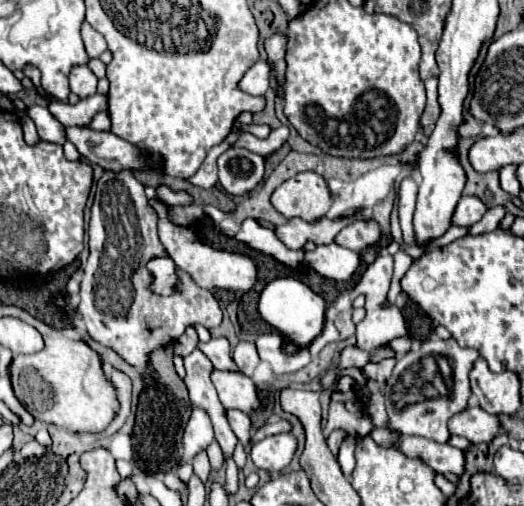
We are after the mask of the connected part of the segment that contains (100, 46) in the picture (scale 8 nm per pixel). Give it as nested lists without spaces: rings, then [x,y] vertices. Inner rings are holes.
[[[83,22],[83,26],[81,26],[81,36],[83,36],[85,50],[87,50],[89,58],[99,58],[107,50],[105,38],[97,30],[93,30],[87,22]]]

